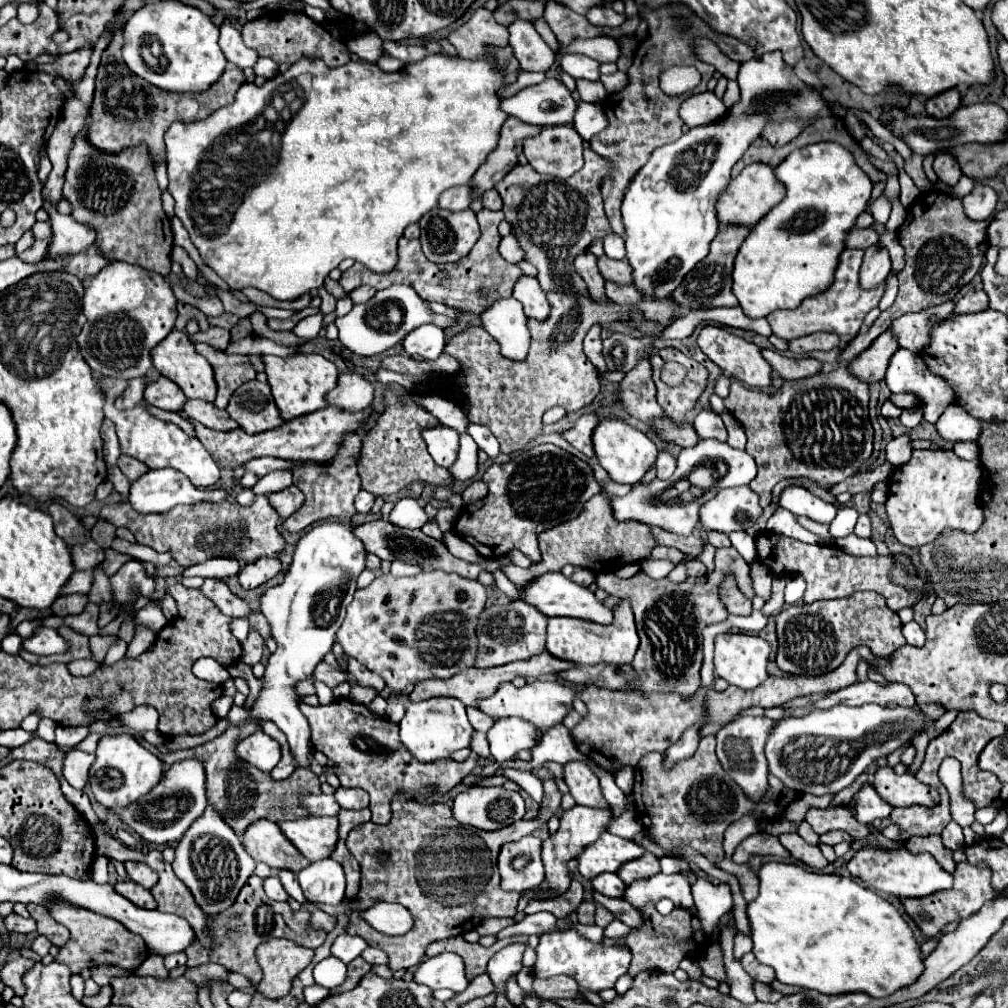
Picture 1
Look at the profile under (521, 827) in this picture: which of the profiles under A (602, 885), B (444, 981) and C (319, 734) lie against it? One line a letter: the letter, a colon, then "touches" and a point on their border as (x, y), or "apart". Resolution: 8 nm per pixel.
A: apart
B: touches (419, 963)
C: touches (391, 813)

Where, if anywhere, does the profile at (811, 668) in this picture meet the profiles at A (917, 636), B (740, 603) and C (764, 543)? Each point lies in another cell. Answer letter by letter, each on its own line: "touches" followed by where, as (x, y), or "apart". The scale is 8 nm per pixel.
A: touches (902, 634)
B: apart
C: touches (852, 594)

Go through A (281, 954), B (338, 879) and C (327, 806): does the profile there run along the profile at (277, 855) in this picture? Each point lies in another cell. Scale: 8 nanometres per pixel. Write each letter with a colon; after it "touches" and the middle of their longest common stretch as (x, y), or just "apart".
A: apart
B: touches (304, 868)
C: apart

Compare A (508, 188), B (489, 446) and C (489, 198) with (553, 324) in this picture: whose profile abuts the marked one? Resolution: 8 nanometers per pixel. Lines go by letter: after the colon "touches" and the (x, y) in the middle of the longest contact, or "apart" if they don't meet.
A: touches (567, 292)
B: touches (490, 431)
C: apart

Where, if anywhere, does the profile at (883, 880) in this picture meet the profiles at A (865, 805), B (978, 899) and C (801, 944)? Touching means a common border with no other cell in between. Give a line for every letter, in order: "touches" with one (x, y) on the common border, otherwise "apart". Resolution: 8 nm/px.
A: apart
B: touches (931, 893)
C: touches (868, 887)

